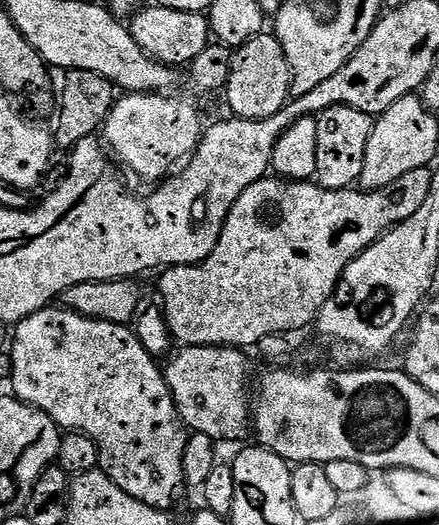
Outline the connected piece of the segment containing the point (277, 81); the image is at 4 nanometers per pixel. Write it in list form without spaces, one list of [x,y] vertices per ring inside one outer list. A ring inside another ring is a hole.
[[[270,32],[257,34],[234,50],[230,75],[224,87],[229,113],[240,118],[267,118],[284,108],[292,97],[290,69],[280,40]]]

